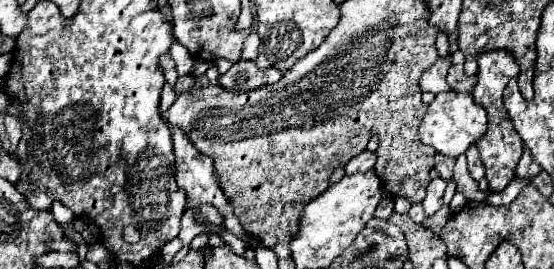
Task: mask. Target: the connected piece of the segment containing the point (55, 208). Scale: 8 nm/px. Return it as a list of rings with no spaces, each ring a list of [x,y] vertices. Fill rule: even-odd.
[[[58,199],[52,203],[50,213],[54,215],[54,219],[58,221],[58,225],[60,225],[60,227],[70,225],[70,223],[72,223],[72,219],[74,219],[74,213],[72,213],[68,207],[64,207],[64,205],[62,205]]]

